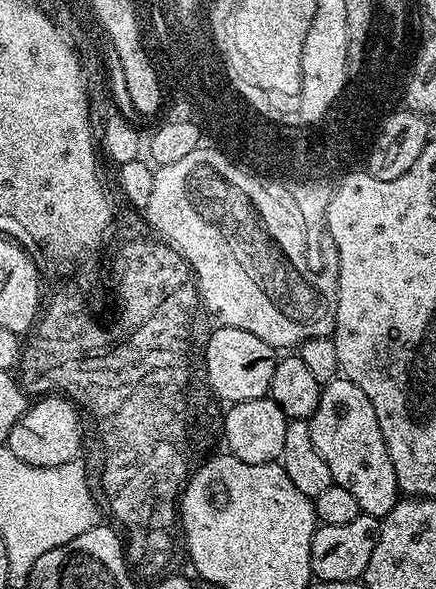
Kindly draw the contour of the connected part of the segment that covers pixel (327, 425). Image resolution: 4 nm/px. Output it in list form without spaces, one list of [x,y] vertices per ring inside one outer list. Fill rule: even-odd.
[[[344,377],[333,378],[322,388],[320,402],[316,404],[316,412],[309,418],[312,444],[316,444],[316,452],[324,456],[324,464],[328,464],[328,472],[332,472],[334,485],[352,492],[356,504],[360,504],[362,513],[371,514],[376,519],[385,518],[397,504],[400,491],[396,480],[396,468],[392,468],[392,456],[388,456],[388,444],[384,444],[384,432],[380,432],[380,420],[376,420],[376,408],[372,408],[372,400],[352,384],[352,380]]]

